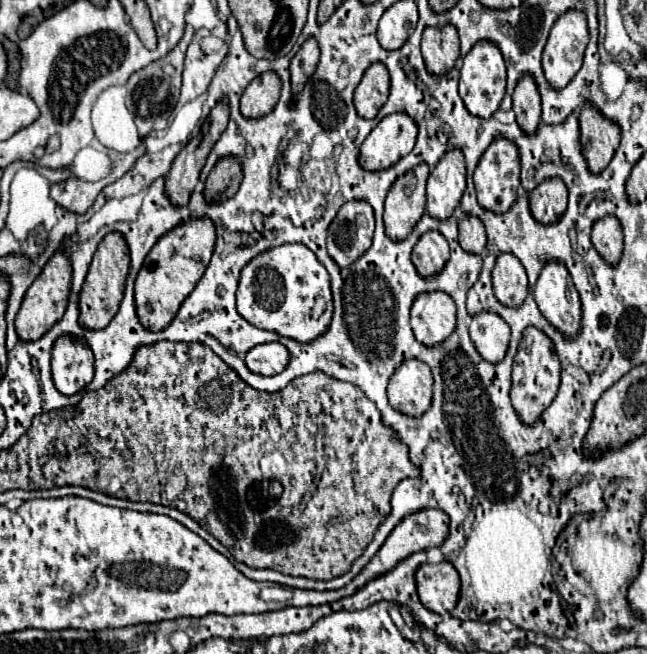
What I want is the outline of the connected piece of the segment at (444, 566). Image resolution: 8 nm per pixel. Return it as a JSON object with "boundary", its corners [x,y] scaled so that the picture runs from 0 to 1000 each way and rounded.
{"boundary":[[[691,856],[679,862],[654,862],[645,872],[645,905],[657,930],[675,939],[697,939],[709,917],[709,875]]]}

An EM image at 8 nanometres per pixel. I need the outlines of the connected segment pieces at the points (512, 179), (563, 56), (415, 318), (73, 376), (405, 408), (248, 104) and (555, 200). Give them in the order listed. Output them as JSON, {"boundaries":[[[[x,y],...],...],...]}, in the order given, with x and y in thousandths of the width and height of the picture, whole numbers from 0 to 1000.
{"boundaries":[[[[768,208],[759,223],[753,223],[753,229],[747,232],[737,257],[734,257],[734,266],[731,266],[731,275],[734,275],[734,287],[737,287],[737,306],[747,318],[759,321],[759,324],[784,324],[796,303],[799,303],[799,287],[802,287],[802,263],[805,263],[805,254],[802,254],[802,229],[799,223],[777,211],[777,208]]],[[[883,12],[858,31],[839,76],[842,119],[855,135],[870,135],[895,110],[907,64],[910,46],[901,15]]],[[[688,446],[645,450],[635,465],[635,502],[657,529],[685,523],[703,505],[703,462]]],[[[110,511],[85,520],[79,538],[79,566],[85,590],[94,602],[119,602],[144,581],[144,538],[138,526]]],[[[623,550],[601,578],[598,606],[601,618],[632,636],[651,636],[660,630],[669,602],[666,563],[645,550]]],[[[425,107],[394,116],[372,147],[372,171],[382,180],[403,180],[419,171],[431,153],[434,122]]],[[[842,272],[818,297],[824,333],[836,343],[855,343],[876,318],[876,284],[867,272]]]]}

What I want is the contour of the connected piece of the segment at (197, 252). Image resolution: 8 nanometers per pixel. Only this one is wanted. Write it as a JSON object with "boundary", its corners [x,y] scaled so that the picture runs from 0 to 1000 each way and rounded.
{"boundary":[[[292,333],[243,367],[209,428],[212,480],[224,502],[246,508],[270,486],[283,459],[314,422],[332,379],[332,364],[335,358],[326,333]]]}

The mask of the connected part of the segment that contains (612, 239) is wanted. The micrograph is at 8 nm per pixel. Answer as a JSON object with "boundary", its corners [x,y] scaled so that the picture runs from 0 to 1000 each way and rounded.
{"boundary":[[[954,330],[926,333],[913,352],[913,370],[941,404],[954,404],[963,385],[963,349]]]}

